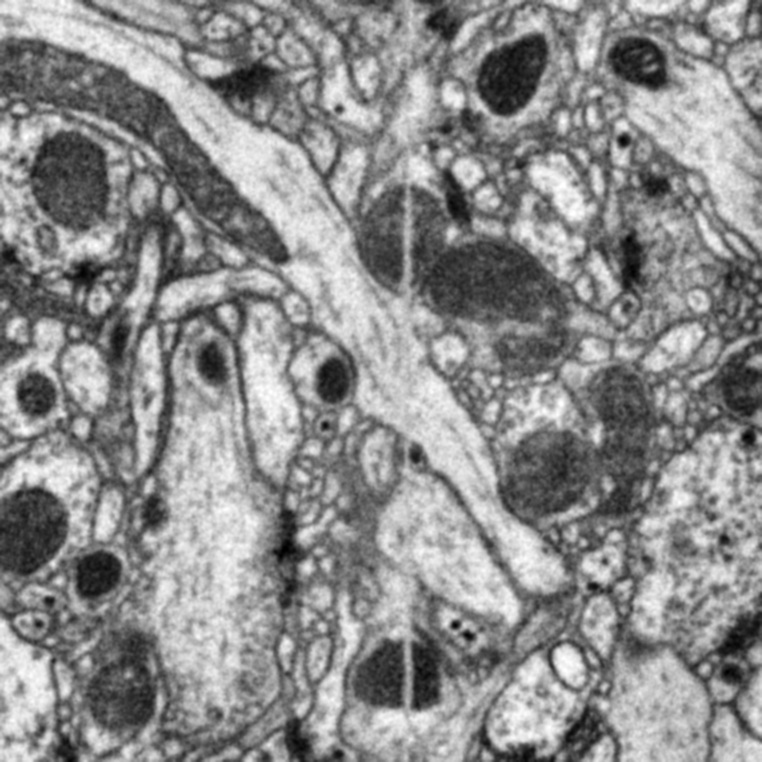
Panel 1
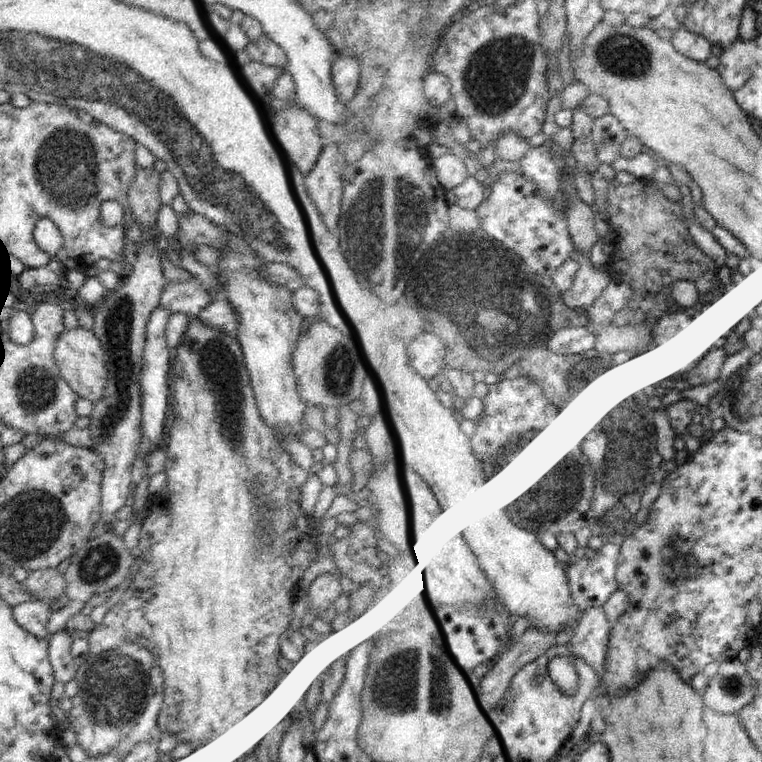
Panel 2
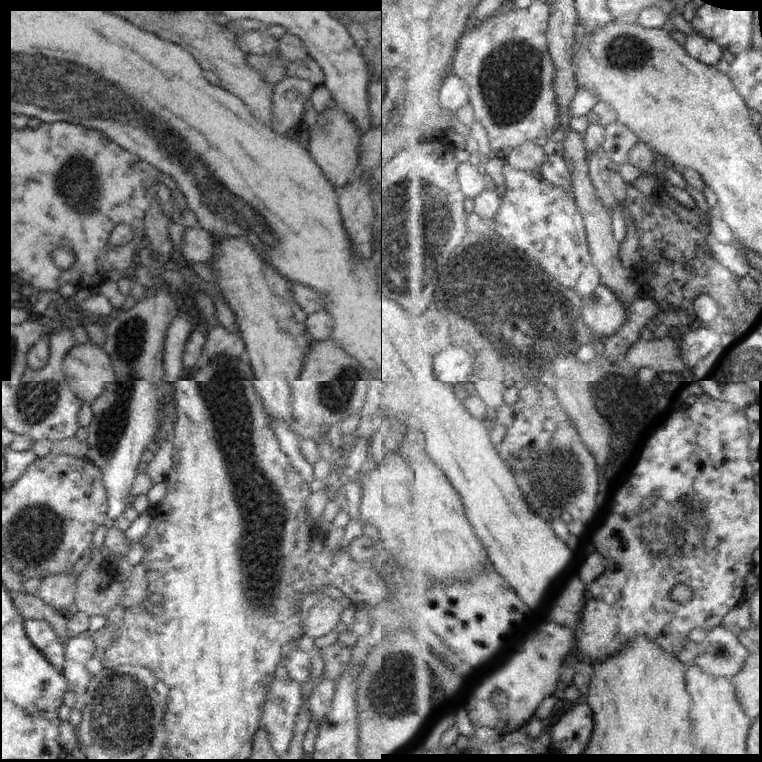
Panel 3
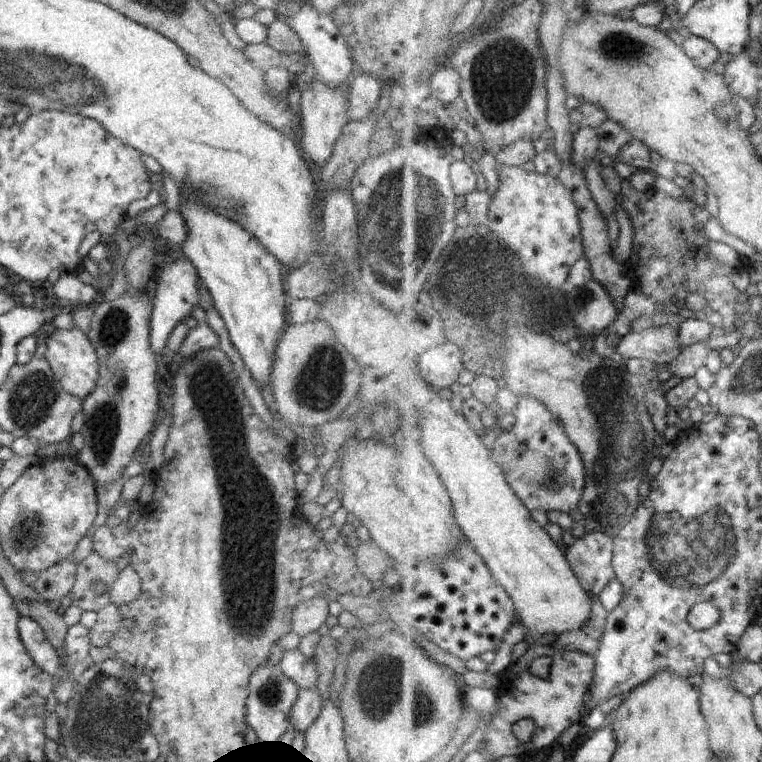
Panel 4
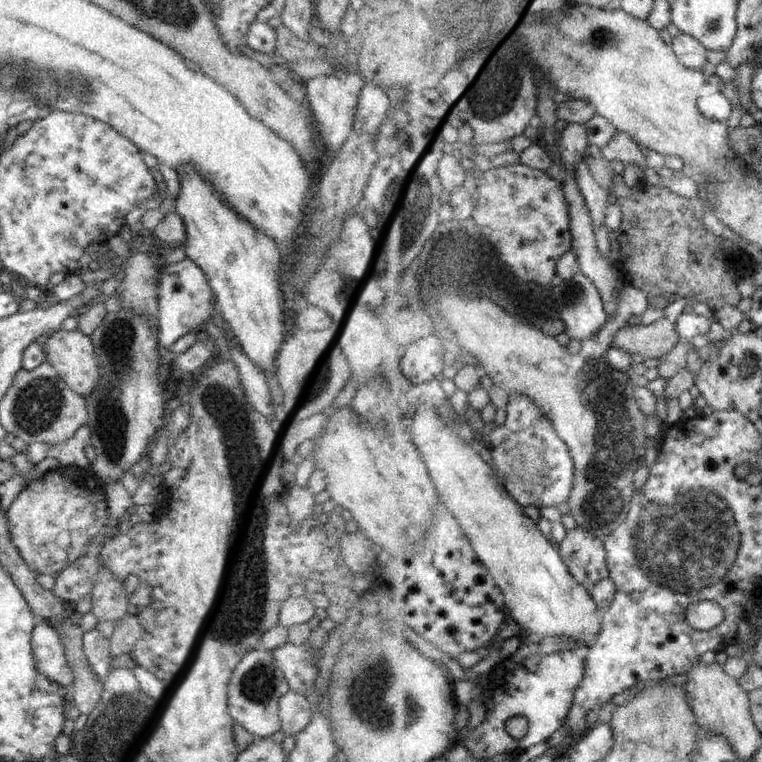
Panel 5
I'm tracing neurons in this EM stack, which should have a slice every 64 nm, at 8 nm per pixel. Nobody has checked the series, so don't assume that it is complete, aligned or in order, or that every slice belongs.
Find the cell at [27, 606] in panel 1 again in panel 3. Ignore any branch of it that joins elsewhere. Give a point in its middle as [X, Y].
[59, 591]

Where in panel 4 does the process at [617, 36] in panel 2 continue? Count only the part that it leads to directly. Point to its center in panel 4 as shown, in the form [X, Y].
[645, 81]

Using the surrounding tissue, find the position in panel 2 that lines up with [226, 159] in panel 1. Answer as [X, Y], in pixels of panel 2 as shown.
[233, 147]

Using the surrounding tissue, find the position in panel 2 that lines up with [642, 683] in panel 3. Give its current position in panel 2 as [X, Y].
[657, 720]

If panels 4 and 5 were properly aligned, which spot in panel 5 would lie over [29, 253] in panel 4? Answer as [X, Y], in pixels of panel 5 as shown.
[35, 256]

